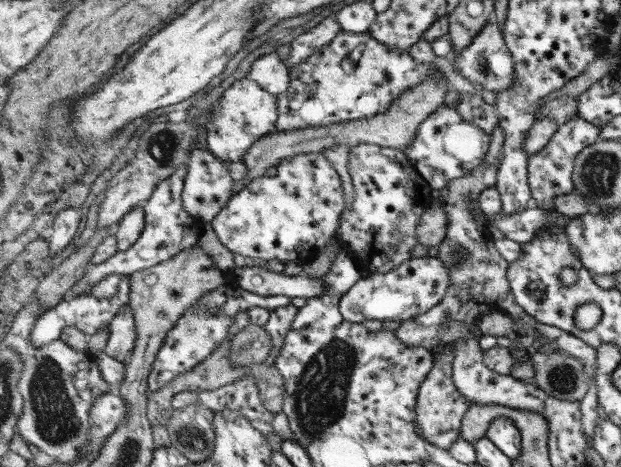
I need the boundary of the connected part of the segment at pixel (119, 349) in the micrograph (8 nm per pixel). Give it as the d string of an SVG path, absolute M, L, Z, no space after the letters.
M131 305L125 308L112 320L105 352L118 361L125 363L134 351L138 337L135 317Z

